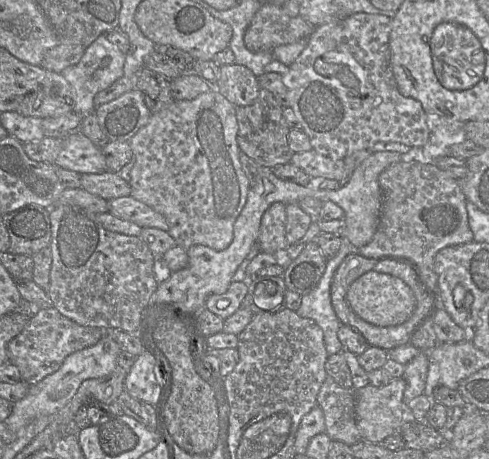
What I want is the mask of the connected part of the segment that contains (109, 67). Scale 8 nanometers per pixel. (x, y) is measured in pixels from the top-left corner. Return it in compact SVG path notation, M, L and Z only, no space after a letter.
M101 34L86 48L77 64L65 68L60 74L73 90L74 108L72 112L79 116L94 112L93 99L95 94L122 77L124 61L125 54L117 46L109 42L105 34Z

